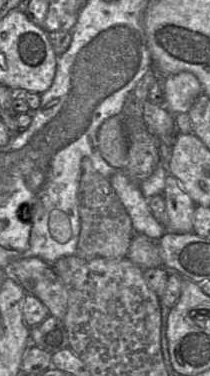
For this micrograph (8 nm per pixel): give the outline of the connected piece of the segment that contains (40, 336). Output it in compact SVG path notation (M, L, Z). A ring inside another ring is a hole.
M49 315L39 325L30 328L30 341L51 354L67 348L69 339L63 321Z

